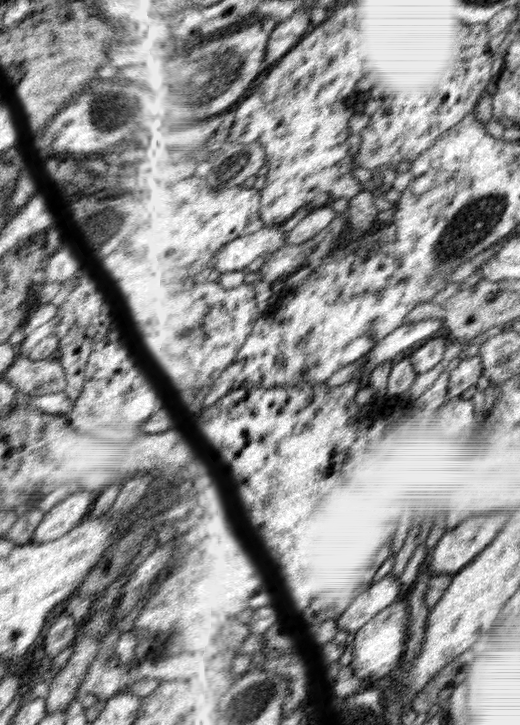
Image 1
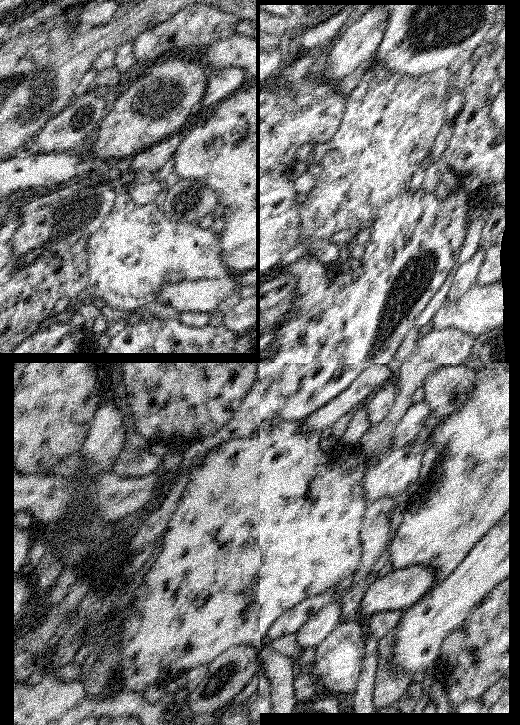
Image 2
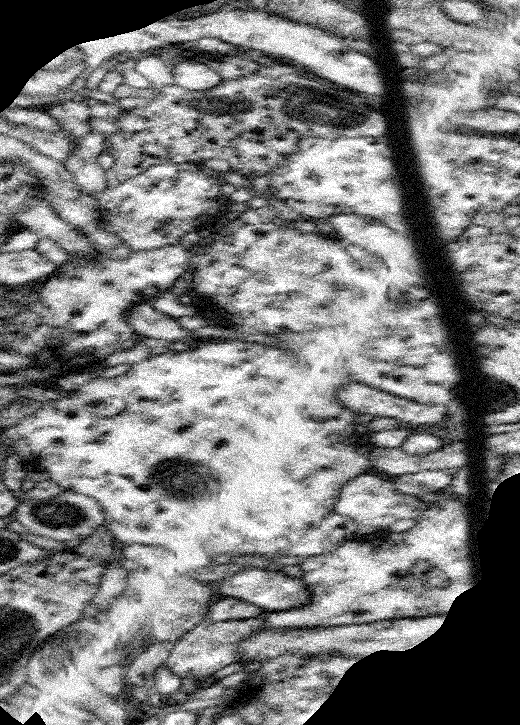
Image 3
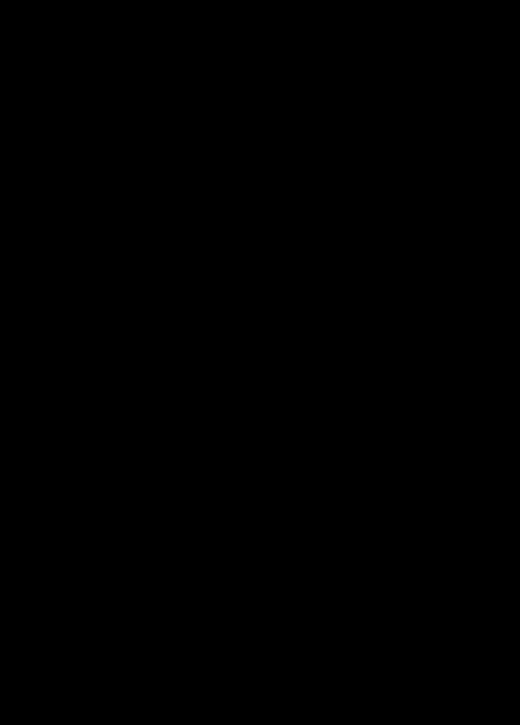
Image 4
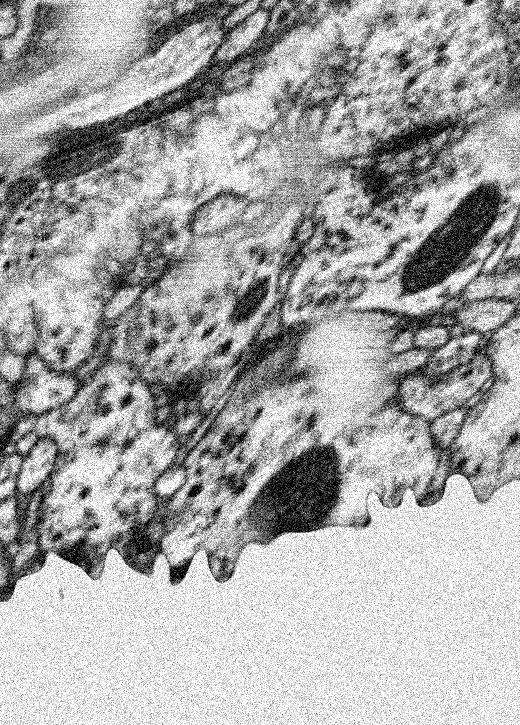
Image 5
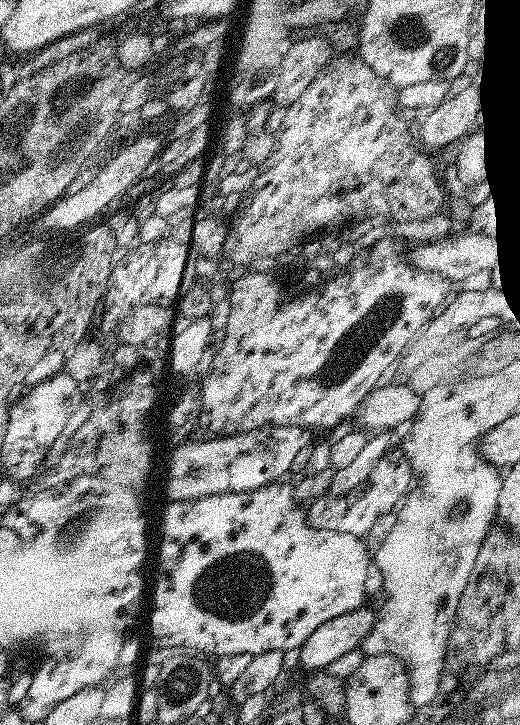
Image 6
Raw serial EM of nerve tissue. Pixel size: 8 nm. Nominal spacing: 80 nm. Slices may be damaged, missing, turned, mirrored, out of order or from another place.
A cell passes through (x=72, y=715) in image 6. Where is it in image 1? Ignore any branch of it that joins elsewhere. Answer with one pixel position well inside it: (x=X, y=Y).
(x=115, y=722)

